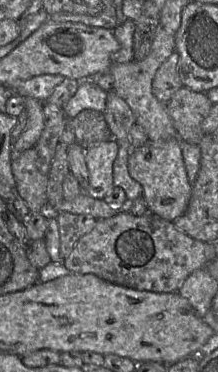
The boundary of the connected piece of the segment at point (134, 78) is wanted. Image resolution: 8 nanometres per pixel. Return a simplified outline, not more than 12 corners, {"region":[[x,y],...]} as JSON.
{"region":[[161,25],[141,61],[113,63],[114,92],[149,141],[178,138],[152,81],[175,52]]}

